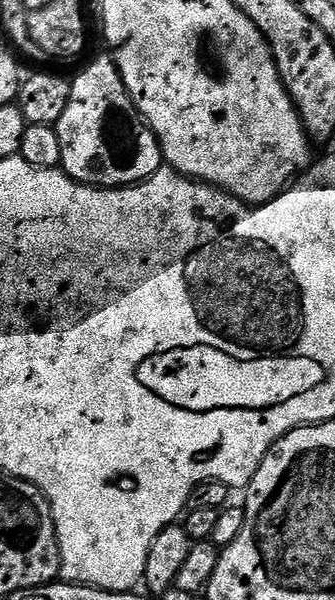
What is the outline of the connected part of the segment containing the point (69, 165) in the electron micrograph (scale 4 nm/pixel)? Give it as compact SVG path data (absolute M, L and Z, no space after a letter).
M104 56L95 58L77 78L72 78L67 111L63 111L63 119L59 119L55 127L59 147L63 151L60 168L72 181L78 181L81 185L95 185L98 189L124 189L126 185L137 185L155 175L162 168L163 158L157 136L141 118L112 56Z

